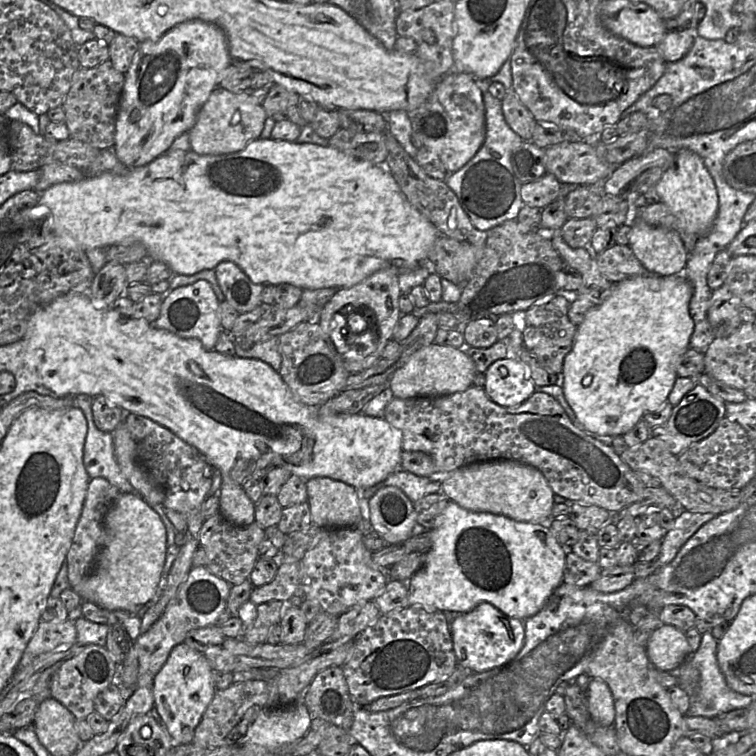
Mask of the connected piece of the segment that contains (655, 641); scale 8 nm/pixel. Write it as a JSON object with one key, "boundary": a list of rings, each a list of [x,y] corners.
{"boundary":[[[663,624],[650,636],[646,653],[655,668],[670,672],[678,669],[691,651],[685,633],[674,626]]]}

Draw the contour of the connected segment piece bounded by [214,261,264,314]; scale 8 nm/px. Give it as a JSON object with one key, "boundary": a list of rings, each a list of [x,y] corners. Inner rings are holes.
{"boundary":[[[222,261],[214,268],[214,272],[225,300],[239,314],[252,311],[262,304],[264,285],[253,283],[234,262]]]}

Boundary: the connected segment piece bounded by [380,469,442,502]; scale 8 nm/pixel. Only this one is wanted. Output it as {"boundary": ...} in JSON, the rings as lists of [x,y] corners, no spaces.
{"boundary":[[[403,469],[390,474],[380,484],[398,487],[411,502],[416,502],[429,494],[442,493],[440,482],[429,477],[415,475]]]}

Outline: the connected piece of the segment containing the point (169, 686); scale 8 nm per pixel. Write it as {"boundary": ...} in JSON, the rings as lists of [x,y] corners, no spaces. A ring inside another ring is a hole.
{"boundary":[[[181,643],[172,649],[167,661],[155,675],[152,685],[154,708],[171,735],[174,746],[192,742],[195,729],[217,691],[213,673],[204,654]]]}

